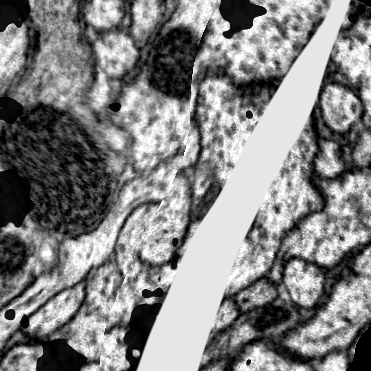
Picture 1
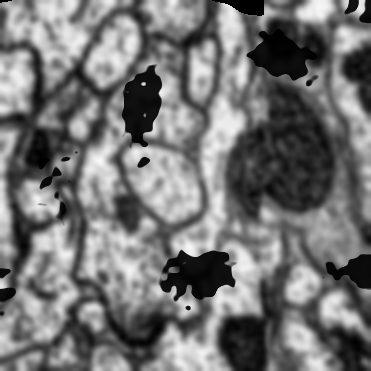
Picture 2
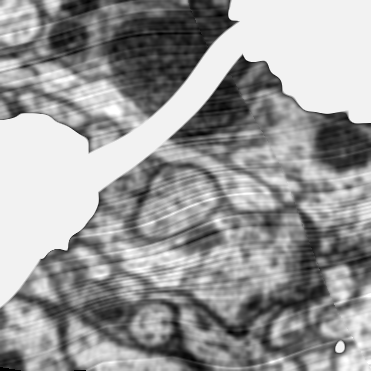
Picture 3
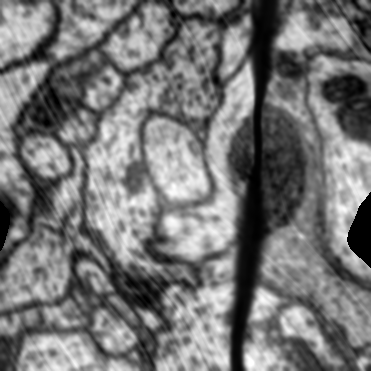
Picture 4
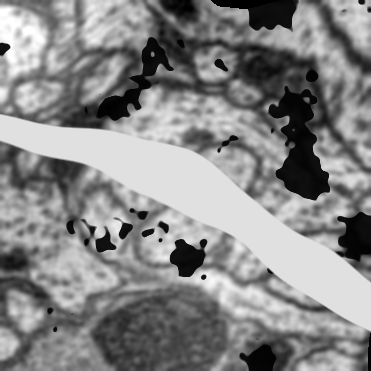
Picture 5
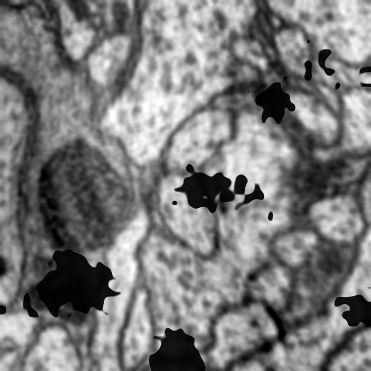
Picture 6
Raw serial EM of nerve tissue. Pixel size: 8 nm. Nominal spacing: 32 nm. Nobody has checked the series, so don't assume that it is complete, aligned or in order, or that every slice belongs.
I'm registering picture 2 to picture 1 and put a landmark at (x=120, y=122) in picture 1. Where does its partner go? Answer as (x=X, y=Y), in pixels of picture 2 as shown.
(x=272, y=232)

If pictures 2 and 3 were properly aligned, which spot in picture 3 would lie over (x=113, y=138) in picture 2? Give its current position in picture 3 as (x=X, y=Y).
(x=121, y=242)

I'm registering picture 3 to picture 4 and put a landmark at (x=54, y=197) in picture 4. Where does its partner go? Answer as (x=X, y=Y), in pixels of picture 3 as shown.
(x=196, y=342)

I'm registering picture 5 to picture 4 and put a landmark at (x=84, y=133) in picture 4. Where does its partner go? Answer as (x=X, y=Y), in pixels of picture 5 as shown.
(x=239, y=97)

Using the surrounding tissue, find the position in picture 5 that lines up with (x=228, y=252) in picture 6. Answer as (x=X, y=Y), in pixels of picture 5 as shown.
(x=250, y=138)

